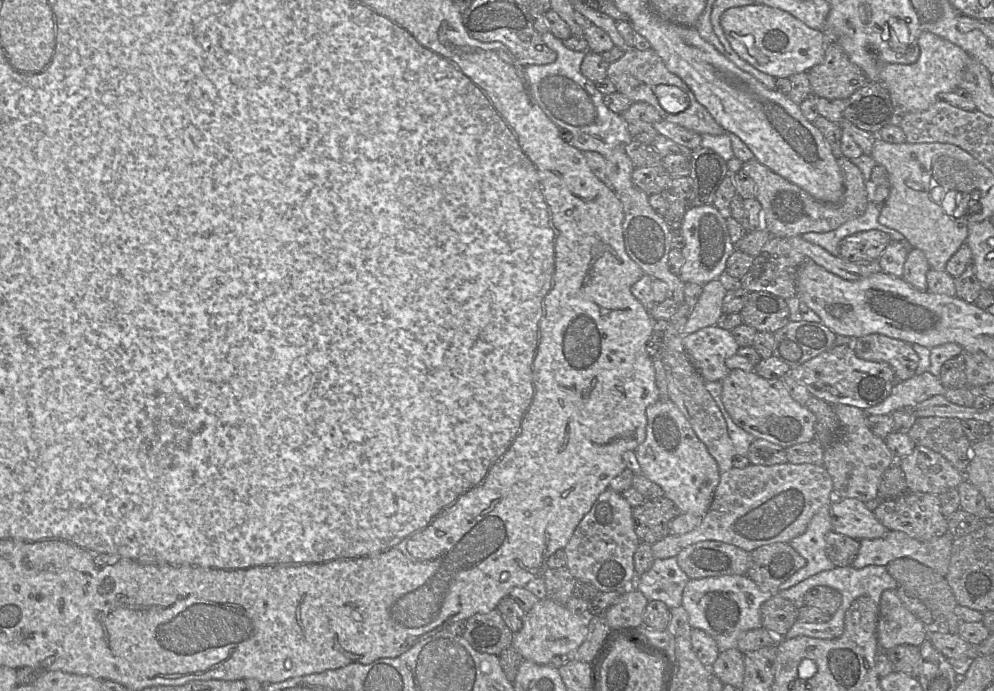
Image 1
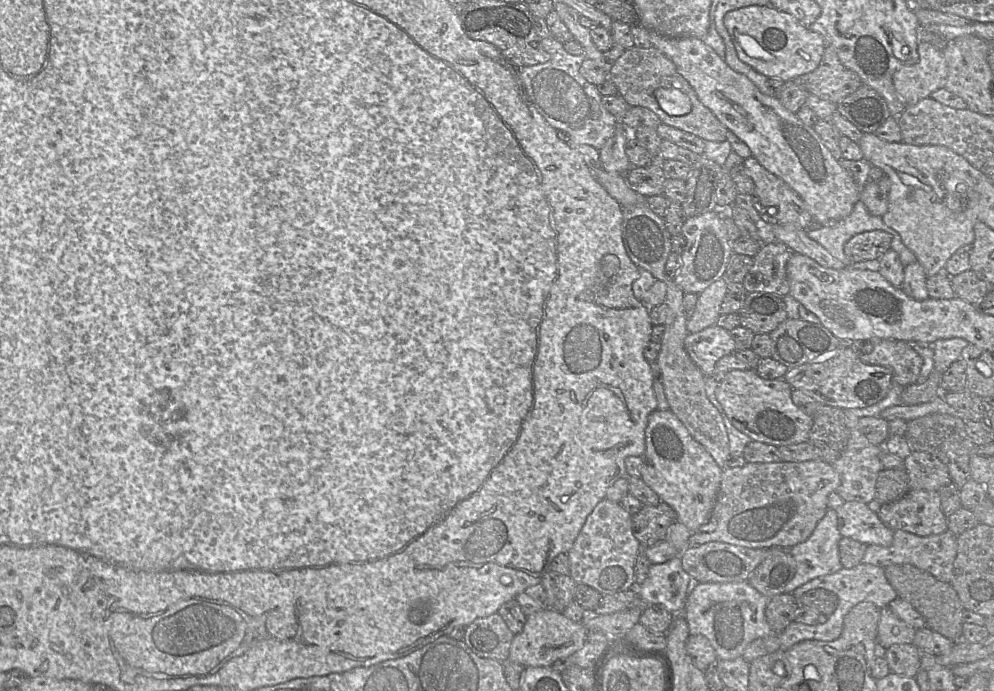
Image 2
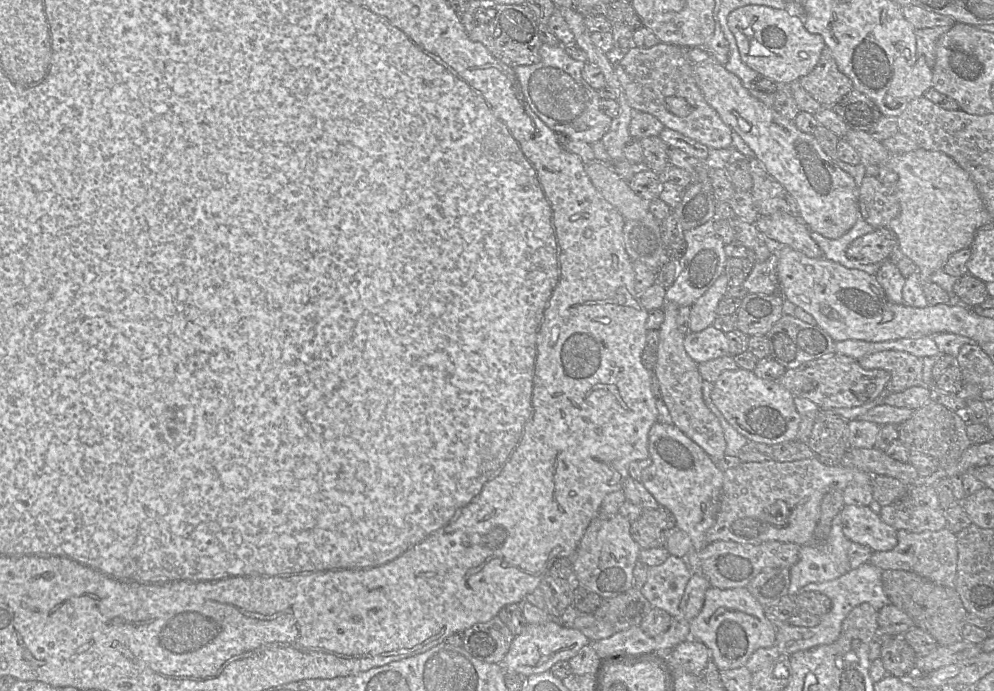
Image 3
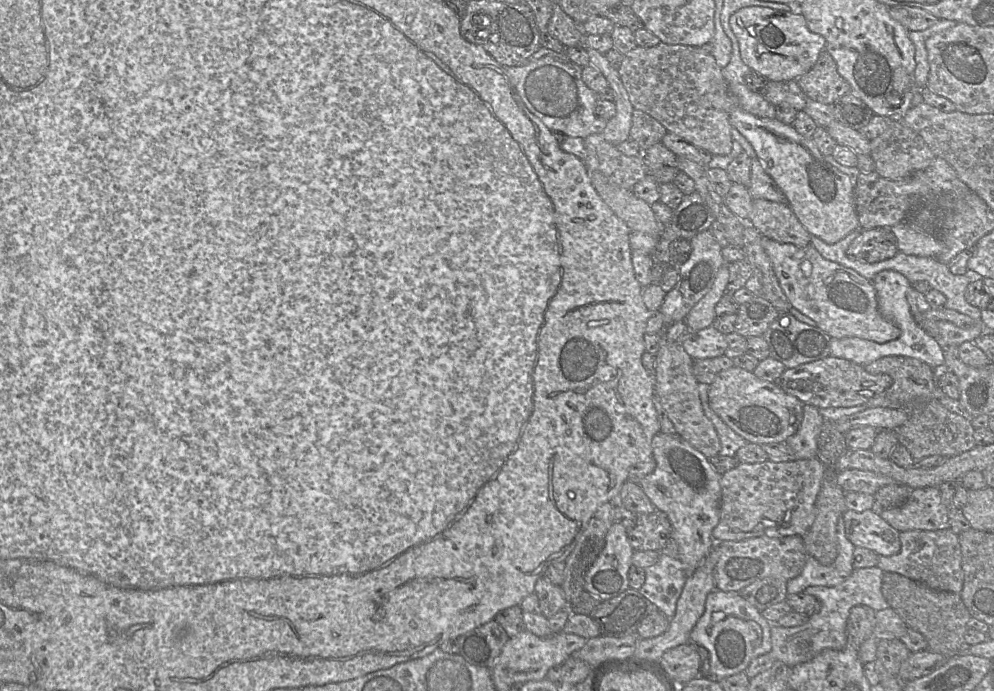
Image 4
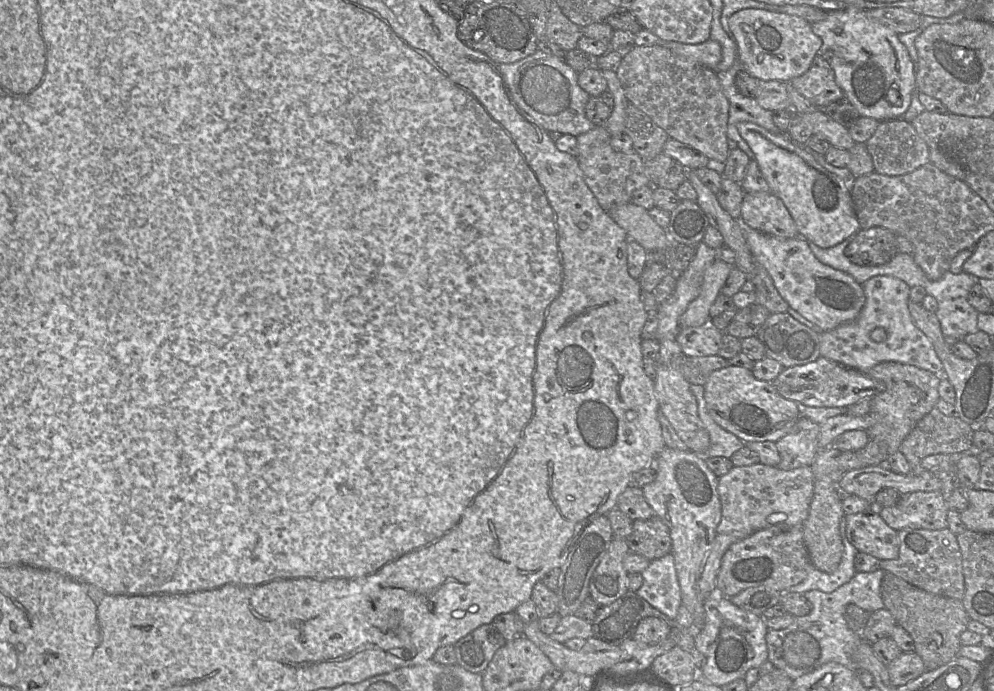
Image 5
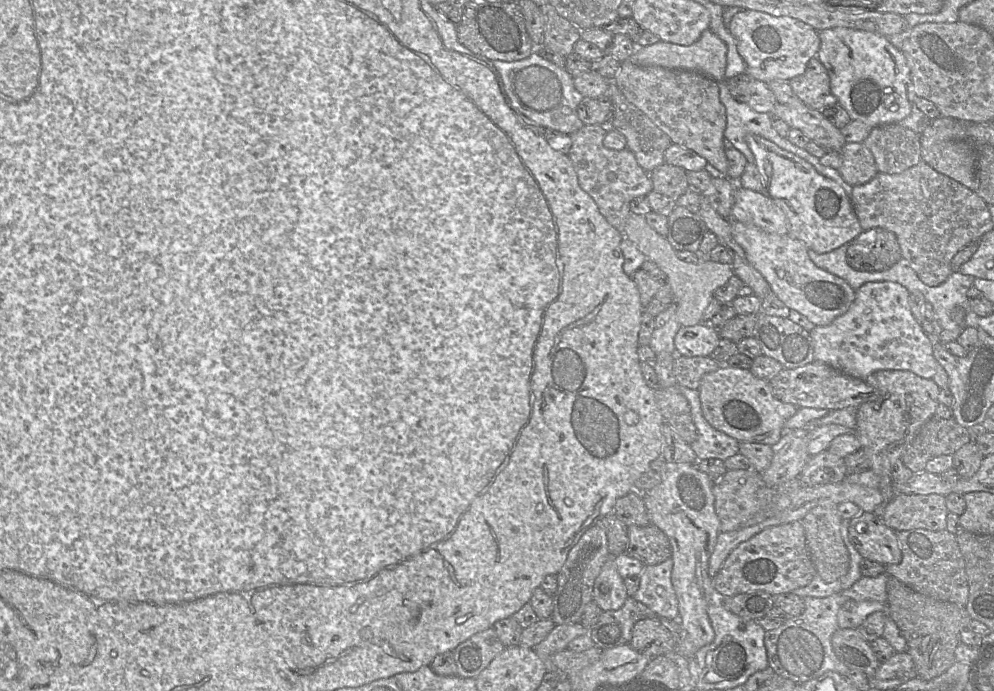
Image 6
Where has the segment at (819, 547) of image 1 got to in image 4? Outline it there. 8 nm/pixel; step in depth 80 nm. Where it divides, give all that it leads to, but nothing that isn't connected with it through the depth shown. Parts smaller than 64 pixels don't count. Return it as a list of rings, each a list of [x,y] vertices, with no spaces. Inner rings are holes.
[[[839,517],[837,522],[838,555],[835,561],[825,566],[808,555],[802,572],[787,582],[789,595],[803,592],[809,586],[833,587],[841,584],[851,575],[855,546],[847,539],[844,529],[843,517]]]

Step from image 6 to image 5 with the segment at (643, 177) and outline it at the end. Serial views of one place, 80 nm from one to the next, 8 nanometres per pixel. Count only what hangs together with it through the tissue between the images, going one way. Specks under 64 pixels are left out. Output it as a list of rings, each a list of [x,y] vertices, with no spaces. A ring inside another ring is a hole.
[[[595,125],[588,132],[576,137],[576,158],[583,172],[584,180],[606,212],[629,203],[635,190],[650,184],[645,171],[645,161],[641,156],[637,152],[614,150],[610,144],[610,138],[611,135],[605,125]]]

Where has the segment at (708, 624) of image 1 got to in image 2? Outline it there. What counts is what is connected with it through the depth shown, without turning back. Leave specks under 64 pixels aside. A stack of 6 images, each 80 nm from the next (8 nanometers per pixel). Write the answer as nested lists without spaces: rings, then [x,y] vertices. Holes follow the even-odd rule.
[[[748,581],[693,583],[685,601],[684,617],[690,635],[704,635],[719,660],[733,660],[741,657],[753,640],[773,633],[765,617],[768,600]]]

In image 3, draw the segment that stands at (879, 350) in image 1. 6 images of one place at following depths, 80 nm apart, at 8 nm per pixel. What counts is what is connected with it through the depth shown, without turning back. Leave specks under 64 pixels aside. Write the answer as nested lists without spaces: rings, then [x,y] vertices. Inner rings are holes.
[[[884,350],[857,359],[864,369],[883,369],[890,373],[887,394],[922,384],[922,358],[908,352]]]

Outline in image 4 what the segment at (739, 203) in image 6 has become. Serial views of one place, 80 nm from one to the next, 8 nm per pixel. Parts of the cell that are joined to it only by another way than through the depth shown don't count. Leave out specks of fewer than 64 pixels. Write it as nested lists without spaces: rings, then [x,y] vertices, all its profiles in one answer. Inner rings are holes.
[[[753,199],[748,224],[756,228],[763,237],[779,243],[790,243],[798,247],[805,247],[811,241],[809,232],[801,224],[787,203],[774,202],[766,199]]]

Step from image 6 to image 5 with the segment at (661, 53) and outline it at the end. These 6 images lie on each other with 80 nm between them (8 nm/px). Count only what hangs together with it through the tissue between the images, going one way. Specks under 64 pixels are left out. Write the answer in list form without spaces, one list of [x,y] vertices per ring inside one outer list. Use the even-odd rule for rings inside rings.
[[[659,38],[659,44],[667,47],[673,53],[693,59],[715,71],[722,59],[722,47],[719,42],[708,39],[699,44],[684,44],[675,41],[663,41]]]

